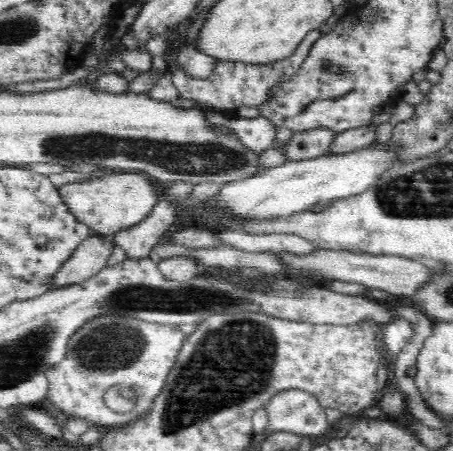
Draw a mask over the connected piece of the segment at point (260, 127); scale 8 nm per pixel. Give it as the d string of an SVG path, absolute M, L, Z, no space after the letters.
M206 111L207 120L214 126L232 129L236 139L252 152L262 153L275 146L276 129L272 121L256 118L226 118L220 112Z

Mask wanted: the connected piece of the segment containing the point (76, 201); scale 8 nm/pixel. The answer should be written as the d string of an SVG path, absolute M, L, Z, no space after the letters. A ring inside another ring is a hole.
M111 173L92 182L68 183L58 186L67 208L73 216L98 235L113 237L143 222L158 202L158 192L152 186L152 178L140 173Z

